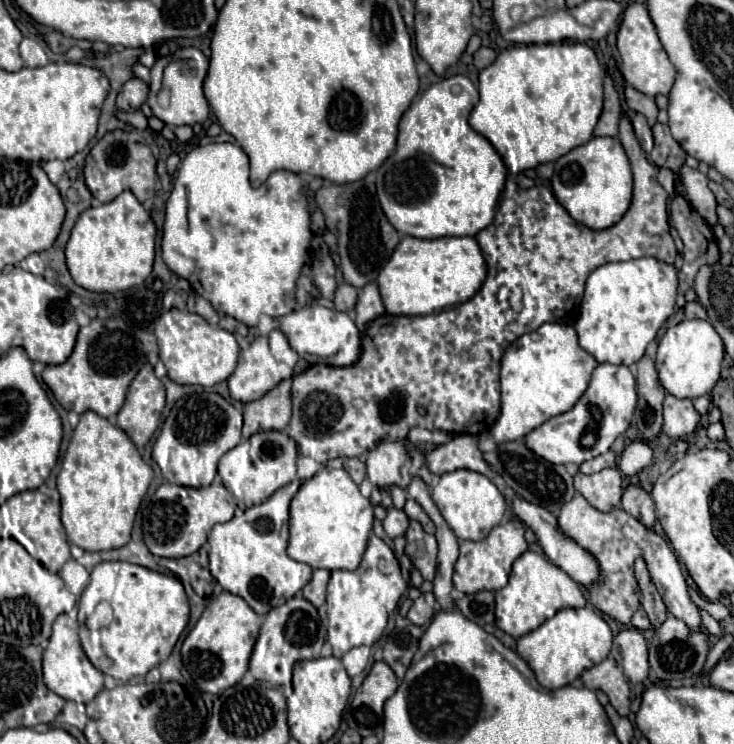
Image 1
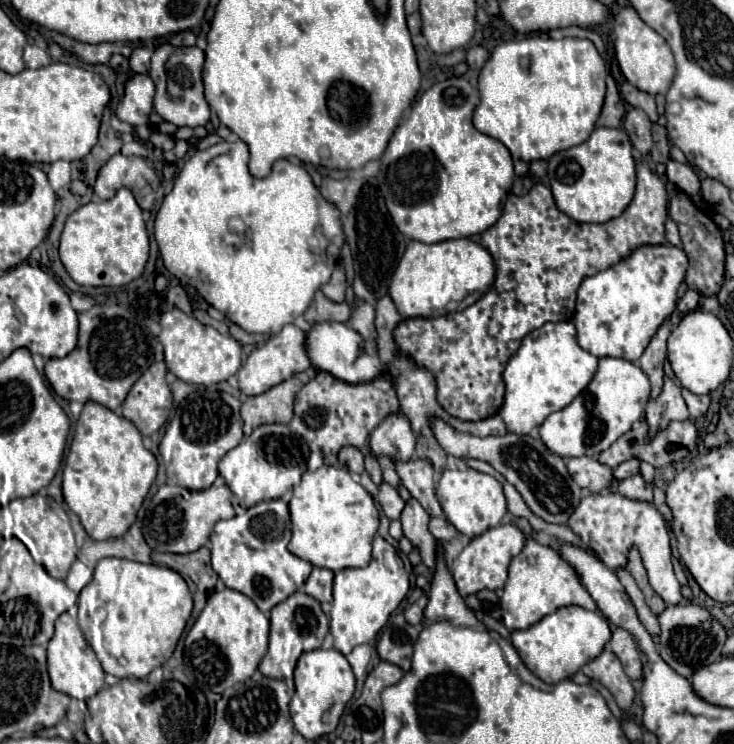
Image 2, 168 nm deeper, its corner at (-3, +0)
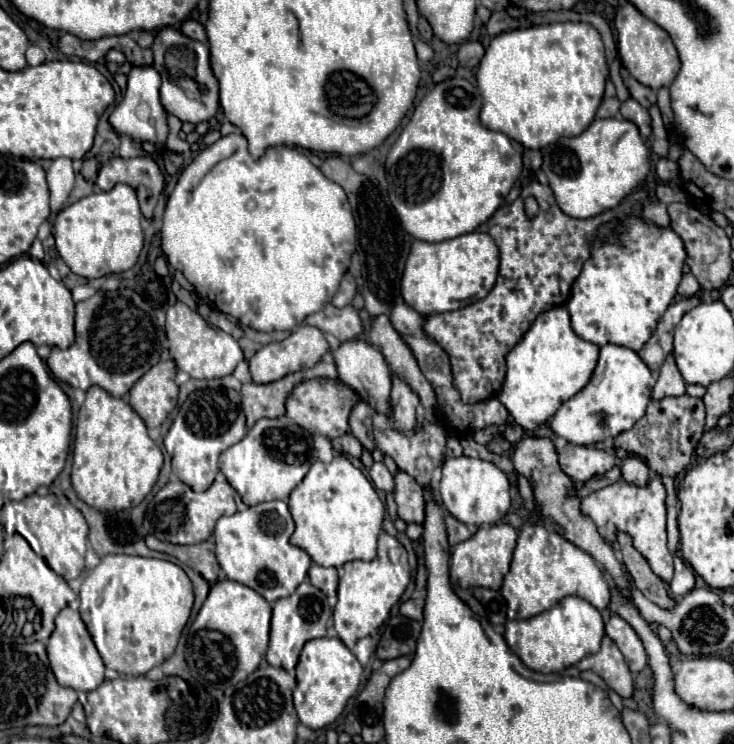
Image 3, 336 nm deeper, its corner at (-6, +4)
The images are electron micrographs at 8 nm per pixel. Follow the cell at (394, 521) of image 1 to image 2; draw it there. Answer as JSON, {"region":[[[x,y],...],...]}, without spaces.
{"region":[[[381,484],[379,486],[379,496],[377,496],[377,500],[379,500],[379,504],[381,504],[381,508],[383,508],[383,512],[385,512],[385,516],[389,518],[389,520],[399,520],[401,518],[401,512],[403,512],[403,508],[405,508],[405,502],[401,500],[401,496],[399,496],[399,492],[393,488],[393,486],[389,486],[389,484]]]}

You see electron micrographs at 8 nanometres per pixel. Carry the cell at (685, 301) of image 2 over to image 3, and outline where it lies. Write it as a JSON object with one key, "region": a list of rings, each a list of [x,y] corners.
{"region":[[[684,274],[684,276],[682,276],[682,282],[680,282],[680,286],[678,286],[678,294],[680,294],[682,298],[690,298],[690,296],[698,294],[698,290],[700,290],[698,280],[696,280],[692,274]]]}

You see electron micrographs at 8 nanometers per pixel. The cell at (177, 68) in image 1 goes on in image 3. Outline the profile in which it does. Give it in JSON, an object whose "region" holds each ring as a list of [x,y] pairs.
{"region":[[[162,28],[152,44],[154,68],[162,76],[160,98],[168,114],[178,116],[182,122],[210,120],[218,110],[218,80],[210,68],[210,50],[206,44],[184,36],[178,28]]]}

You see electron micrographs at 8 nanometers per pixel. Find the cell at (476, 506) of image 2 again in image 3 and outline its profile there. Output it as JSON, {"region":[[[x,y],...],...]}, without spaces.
{"region":[[[446,458],[442,464],[440,494],[446,510],[464,524],[488,526],[502,520],[510,508],[510,482],[508,476],[492,462],[480,458]]]}

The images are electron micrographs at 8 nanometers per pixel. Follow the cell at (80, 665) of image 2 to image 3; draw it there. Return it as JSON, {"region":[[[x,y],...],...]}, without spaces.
{"region":[[[66,606],[56,616],[56,630],[52,632],[52,636],[48,640],[48,658],[50,658],[50,668],[60,686],[90,692],[104,682],[104,662],[102,662],[80,614],[76,610],[72,610],[70,606]]]}

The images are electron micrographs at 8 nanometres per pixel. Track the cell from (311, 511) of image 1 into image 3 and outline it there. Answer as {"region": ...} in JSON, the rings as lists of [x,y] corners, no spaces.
{"region":[[[336,454],[332,462],[316,462],[304,480],[290,494],[290,514],[296,530],[290,542],[320,564],[340,568],[350,560],[374,560],[376,542],[382,530],[384,504],[372,482],[344,454]]]}

